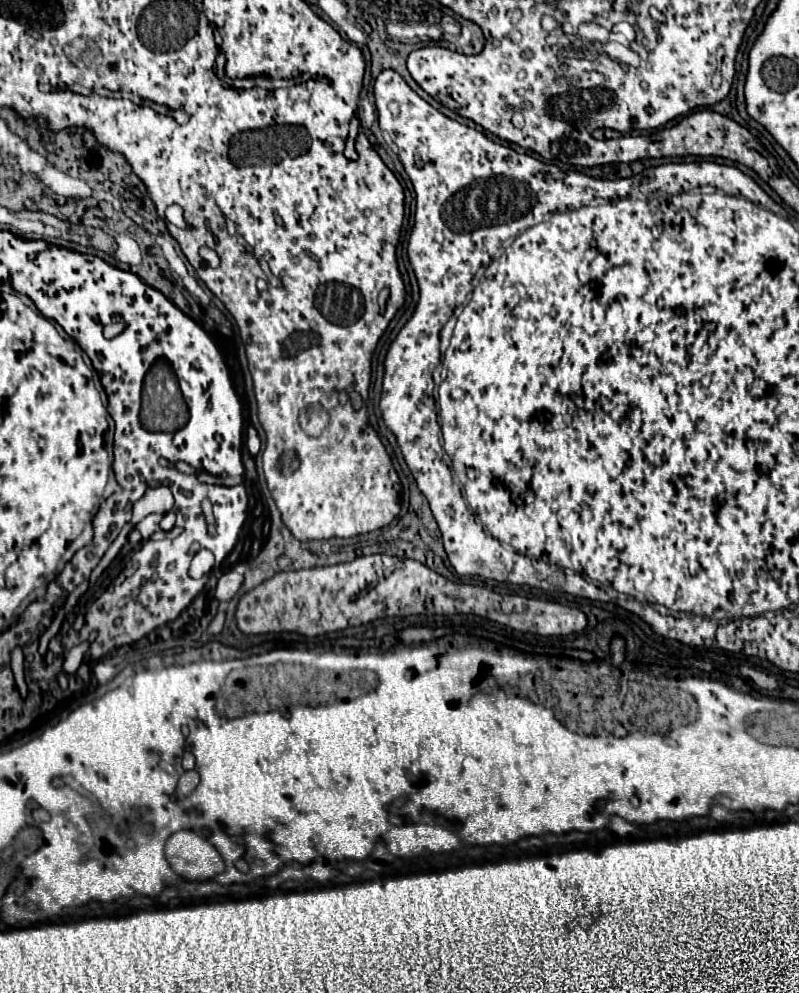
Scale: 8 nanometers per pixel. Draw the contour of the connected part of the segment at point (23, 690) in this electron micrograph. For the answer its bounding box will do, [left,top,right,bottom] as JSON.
[10,646,28,698]

